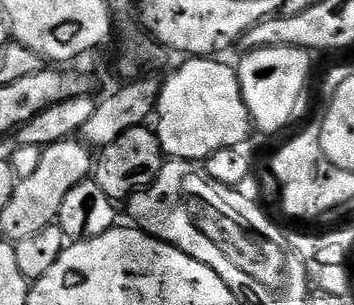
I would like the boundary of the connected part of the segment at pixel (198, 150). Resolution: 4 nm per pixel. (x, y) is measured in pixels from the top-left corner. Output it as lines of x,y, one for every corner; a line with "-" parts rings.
215,56
188,57
168,78
162,79
157,103
158,116
159,143
168,159
183,158
187,162
198,163
200,160
206,160
210,154
221,148
242,147
243,141
253,134
251,113
249,108
245,108
245,100
241,96
241,84
236,67
218,62

